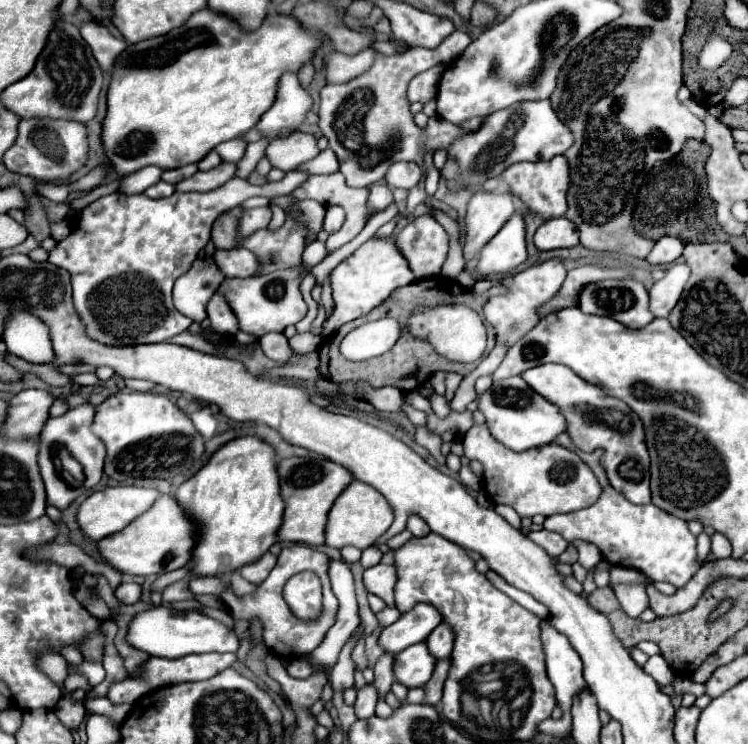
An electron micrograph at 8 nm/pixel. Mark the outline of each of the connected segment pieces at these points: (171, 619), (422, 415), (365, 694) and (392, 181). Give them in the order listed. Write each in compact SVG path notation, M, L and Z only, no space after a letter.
M156 606L152 610L136 614L128 630L130 646L148 652L150 656L180 658L186 654L204 654L204 652L236 652L238 638L236 632L222 622L204 616L200 612L176 612L166 606Z
M404 396L402 404L403 411L406 413L410 421L416 426L425 426L427 424L427 414L425 412L414 409Z
M368 684L366 688L357 691L354 708L358 719L366 720L366 718L372 718L376 702L378 702L378 696L376 696L376 690L372 688L372 684Z
M394 162L394 164L390 164L390 170L386 172L384 180L392 188L408 190L418 184L420 176L422 176L422 170L420 170L420 166L414 166L414 162Z

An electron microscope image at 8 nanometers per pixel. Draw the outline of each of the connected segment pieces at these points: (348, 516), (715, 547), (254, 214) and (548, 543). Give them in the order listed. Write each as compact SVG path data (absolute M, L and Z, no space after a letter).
M350 482L350 488L346 488L338 502L334 502L330 510L330 518L326 524L326 546L330 548L344 548L344 546L356 546L360 550L374 544L376 538L380 538L392 524L394 516L386 502L386 498L374 490L372 486L364 482Z
M714 534L712 536L712 558L718 560L718 558L726 558L726 556L732 556L732 544L730 540L724 536L724 534Z
M252 208L252 210L246 210L240 220L238 220L238 242L244 240L246 236L254 234L256 230L264 228L270 224L270 218L272 218L272 212L270 208Z
M548 530L528 532L528 538L534 540L534 544L542 546L542 548L544 548L550 556L554 556L554 558L558 558L558 556L566 550L566 546L568 546L568 542L566 542L560 534L556 534L556 532L548 532Z

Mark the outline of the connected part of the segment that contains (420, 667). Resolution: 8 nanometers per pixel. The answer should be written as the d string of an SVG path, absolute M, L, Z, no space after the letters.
M418 642L394 656L394 678L406 688L424 686L434 670L436 660L430 656L426 642Z

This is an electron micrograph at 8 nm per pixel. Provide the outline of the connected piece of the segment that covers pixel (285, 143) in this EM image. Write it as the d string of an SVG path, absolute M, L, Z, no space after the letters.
M292 132L286 138L276 138L268 144L266 157L273 167L284 172L293 171L298 165L314 158L320 150L316 148L316 138L306 132Z

